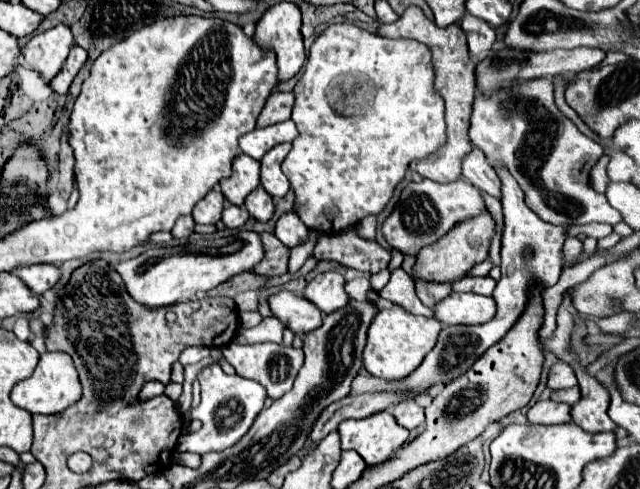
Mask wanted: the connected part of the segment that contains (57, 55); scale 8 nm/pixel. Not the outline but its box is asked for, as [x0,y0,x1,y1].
[19,25,75,81]

